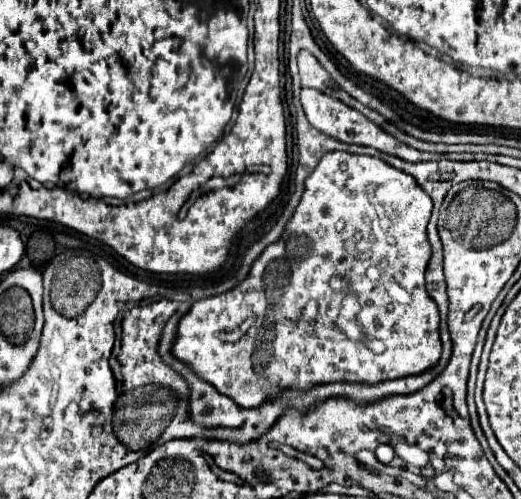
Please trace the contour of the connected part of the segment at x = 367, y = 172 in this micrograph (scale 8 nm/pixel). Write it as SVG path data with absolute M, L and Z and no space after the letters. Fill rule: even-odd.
M347 152L325 154L325 158L321 158L317 168L305 180L305 194L281 240L265 248L265 252L253 262L249 276L237 288L193 304L193 308L179 322L173 354L243 408L259 406L265 400L275 398L285 388L307 390L315 384L339 380L375 384L381 380L419 374L435 366L441 356L439 310L425 292L423 278L431 258L431 246L425 232L431 208L431 198L415 182L415 178L389 166L387 162L373 156L357 156ZM369 266L377 266L381 270L381 278L397 278L399 284L413 294L413 302L395 302L387 294L381 280L373 282L367 278L365 272ZM333 274L345 274L347 278L361 278L361 282L367 282L367 298L371 298L371 326L363 326L363 334L367 340L383 340L383 352L371 350L367 342L353 342L335 328L341 296L333 294L327 286L327 280ZM311 282L319 282L319 290L313 290L313 286L309 286ZM315 296L319 302L319 314L313 322L305 322L301 320L305 304Z

